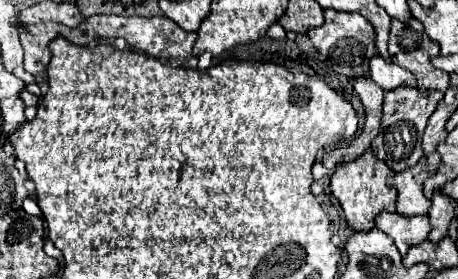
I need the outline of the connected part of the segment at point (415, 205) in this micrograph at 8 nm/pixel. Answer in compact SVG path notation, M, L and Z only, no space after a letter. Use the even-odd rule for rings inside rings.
M437 152L423 156L415 166L405 168L395 174L393 186L397 188L397 212L403 216L417 216L417 214L427 214L431 200L425 198L423 194L423 182L425 178L433 176L441 158Z

